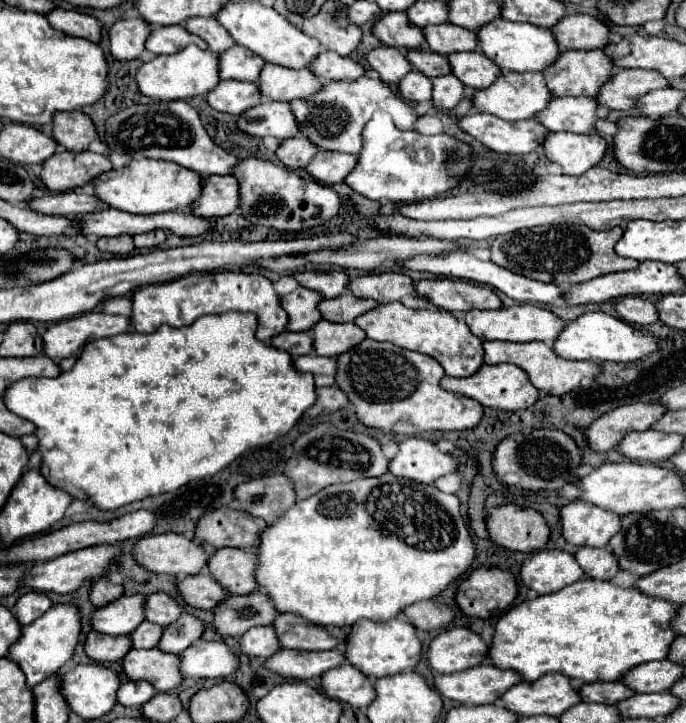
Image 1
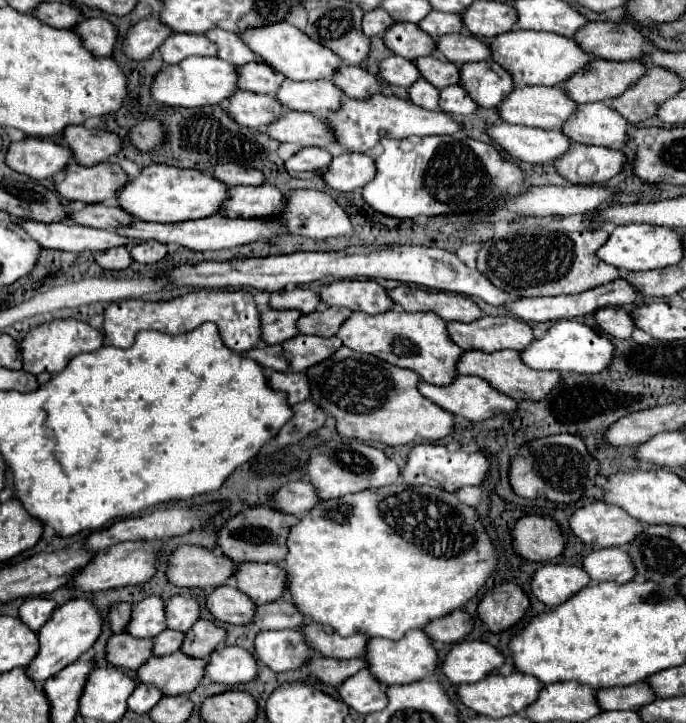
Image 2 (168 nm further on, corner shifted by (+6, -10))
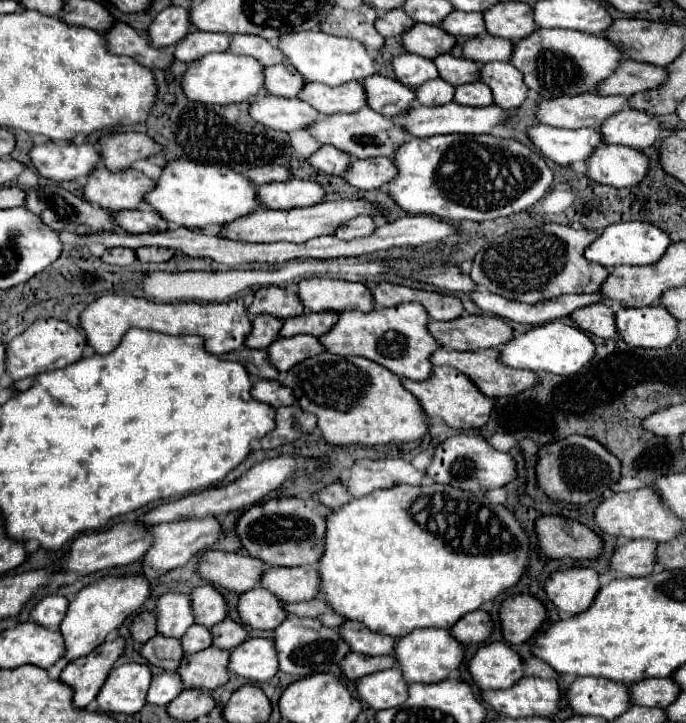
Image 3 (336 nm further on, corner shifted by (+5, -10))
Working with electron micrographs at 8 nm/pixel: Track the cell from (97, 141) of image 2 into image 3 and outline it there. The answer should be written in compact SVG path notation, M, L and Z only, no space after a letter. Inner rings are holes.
M111 133L101 139L101 157L107 169L121 171L129 169L135 161L153 157L161 151L161 145L157 145L151 137L145 133Z

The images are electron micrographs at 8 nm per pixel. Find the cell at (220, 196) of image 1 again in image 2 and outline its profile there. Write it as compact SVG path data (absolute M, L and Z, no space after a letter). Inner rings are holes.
M258 185L258 187L230 187L232 195L228 197L228 203L220 207L220 215L232 215L232 219L238 215L246 215L246 219L270 217L280 207L282 193L274 185Z

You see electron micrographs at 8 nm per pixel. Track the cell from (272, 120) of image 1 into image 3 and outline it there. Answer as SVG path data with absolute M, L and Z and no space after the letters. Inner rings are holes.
M363 107L357 113L337 113L329 117L321 117L309 127L309 133L317 137L321 143L335 145L337 149L357 157L357 159L369 159L369 157L393 157L395 149L403 145L409 139L409 133L401 125L399 119L383 117L381 113L373 111L371 107Z

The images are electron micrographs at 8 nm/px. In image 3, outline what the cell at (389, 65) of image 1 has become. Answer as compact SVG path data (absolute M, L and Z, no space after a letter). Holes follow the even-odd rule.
M403 53L403 55L395 57L393 69L395 69L397 79L411 89L417 89L425 81L439 77L439 71L437 71L433 59L427 59L427 57L415 55L415 53Z

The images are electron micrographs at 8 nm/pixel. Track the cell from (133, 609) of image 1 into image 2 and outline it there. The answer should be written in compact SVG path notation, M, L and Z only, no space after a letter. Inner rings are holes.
M148 597L132 607L130 621L126 625L128 635L136 635L138 639L156 637L160 631L166 629L164 623L164 599Z

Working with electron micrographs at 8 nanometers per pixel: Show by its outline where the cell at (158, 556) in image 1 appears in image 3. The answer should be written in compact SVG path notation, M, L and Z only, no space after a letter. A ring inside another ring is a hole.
M207 551L199 563L199 573L217 587L245 593L249 591L245 587L253 589L261 583L261 575L265 573L265 563L261 559L241 553ZM233 587L243 587L243 589L233 589Z

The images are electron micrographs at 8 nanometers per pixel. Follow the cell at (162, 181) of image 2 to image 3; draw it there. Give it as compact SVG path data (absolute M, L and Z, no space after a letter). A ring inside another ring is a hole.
M193 161L167 163L157 187L147 193L145 201L171 225L179 227L209 227L227 225L259 209L257 185L245 175L217 165L199 165Z

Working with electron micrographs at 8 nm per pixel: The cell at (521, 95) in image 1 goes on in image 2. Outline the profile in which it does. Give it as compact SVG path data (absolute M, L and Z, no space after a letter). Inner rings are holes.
M514 87L496 109L510 125L560 129L576 111L576 103L560 87Z

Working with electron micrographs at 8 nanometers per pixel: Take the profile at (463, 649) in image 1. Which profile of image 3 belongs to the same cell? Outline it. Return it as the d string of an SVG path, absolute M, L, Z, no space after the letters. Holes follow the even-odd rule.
M507 643L481 645L469 663L469 671L483 691L509 689L523 673L523 659Z

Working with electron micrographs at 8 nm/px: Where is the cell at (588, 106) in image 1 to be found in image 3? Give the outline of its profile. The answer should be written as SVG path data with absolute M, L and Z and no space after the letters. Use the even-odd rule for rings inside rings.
M619 111L601 125L607 143L627 145L633 149L647 149L663 141L665 133L655 115L643 111Z

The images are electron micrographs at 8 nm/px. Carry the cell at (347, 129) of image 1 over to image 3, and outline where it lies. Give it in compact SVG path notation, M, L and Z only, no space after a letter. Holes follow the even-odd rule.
M455 101L447 105L439 105L439 107L415 105L413 111L403 115L405 129L417 137L433 137L433 135L443 135L443 133L489 133L493 127L505 125L509 119L511 119L511 111L495 107L495 103L489 107L465 107Z

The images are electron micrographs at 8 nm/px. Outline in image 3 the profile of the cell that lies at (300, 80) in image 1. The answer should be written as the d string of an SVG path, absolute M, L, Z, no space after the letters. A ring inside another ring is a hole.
M349 81L339 87L329 87L321 83L305 83L299 99L307 101L319 113L335 115L335 113L353 113L367 105L365 87L359 81Z

